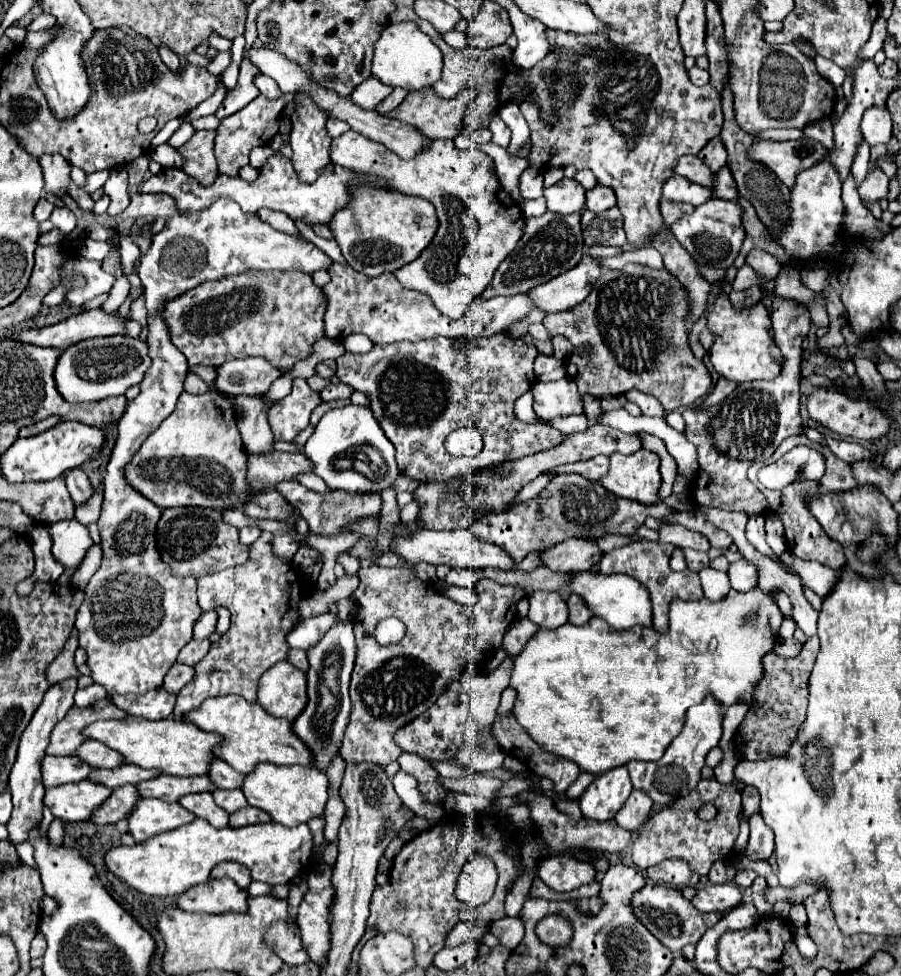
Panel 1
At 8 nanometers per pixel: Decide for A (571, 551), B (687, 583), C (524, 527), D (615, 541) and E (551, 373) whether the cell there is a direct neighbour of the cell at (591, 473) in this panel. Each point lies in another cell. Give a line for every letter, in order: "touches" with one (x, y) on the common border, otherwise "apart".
A: apart
B: apart
C: touches (578, 473)
D: apart
E: apart

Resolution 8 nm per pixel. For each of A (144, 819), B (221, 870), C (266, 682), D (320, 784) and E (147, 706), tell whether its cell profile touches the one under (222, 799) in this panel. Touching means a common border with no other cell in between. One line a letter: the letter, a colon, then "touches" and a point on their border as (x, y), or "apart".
A: apart
B: apart
C: apart
D: touches (244, 796)
E: apart

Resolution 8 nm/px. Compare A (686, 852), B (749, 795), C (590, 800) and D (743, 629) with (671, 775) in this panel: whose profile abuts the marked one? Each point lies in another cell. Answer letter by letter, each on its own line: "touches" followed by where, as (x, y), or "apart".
A: touches (681, 796)
B: apart
C: touches (629, 776)
D: touches (680, 731)

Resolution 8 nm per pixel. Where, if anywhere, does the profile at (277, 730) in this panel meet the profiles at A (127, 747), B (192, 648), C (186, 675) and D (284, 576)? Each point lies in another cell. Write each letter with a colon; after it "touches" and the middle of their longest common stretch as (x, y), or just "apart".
A: touches (205, 731)
B: apart
C: apart
D: touches (217, 696)

